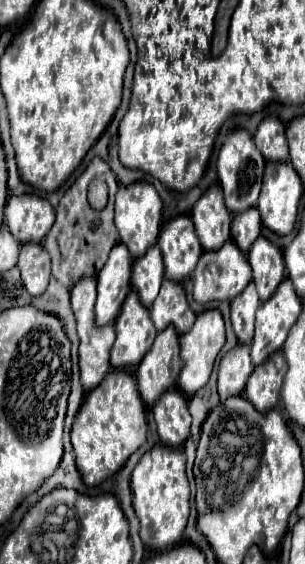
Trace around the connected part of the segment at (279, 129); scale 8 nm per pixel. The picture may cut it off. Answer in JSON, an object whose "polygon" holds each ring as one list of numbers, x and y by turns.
{"polygon":[[277,116,265,118,259,124,253,140,255,140,255,144,261,150,265,160,287,162,289,152,287,152,287,146,285,146,285,126,281,124,281,120]]}

